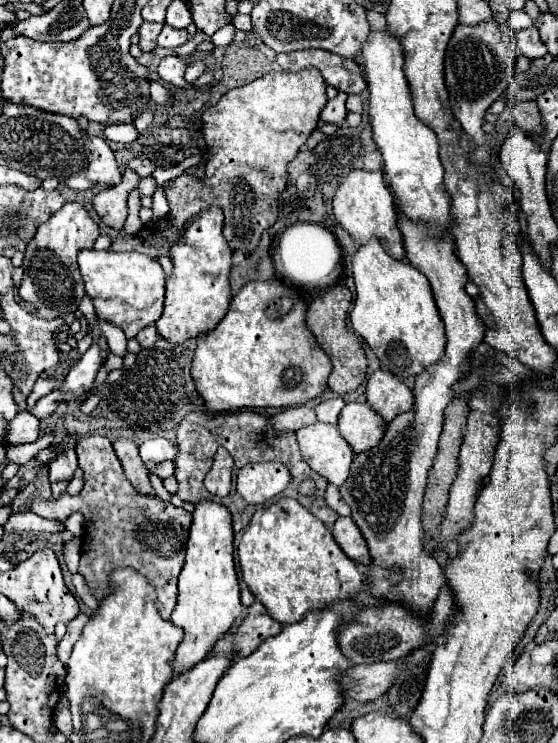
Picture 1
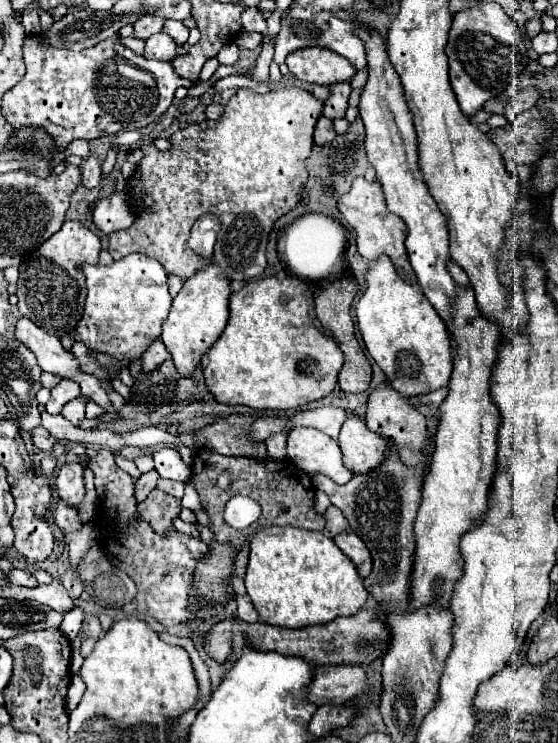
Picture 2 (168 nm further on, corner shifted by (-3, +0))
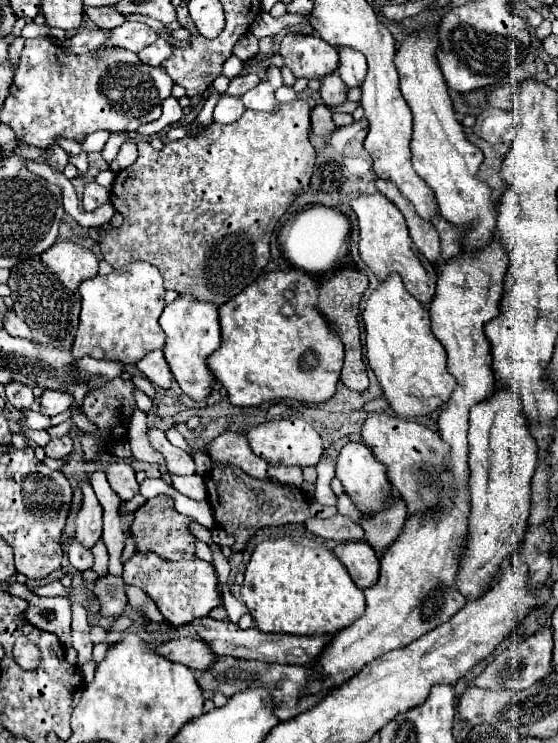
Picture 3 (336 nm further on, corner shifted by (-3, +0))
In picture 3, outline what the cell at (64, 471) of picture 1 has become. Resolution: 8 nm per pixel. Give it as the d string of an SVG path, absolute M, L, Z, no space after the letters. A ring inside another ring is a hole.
M83 482L81 484L83 488L83 506L75 518L75 526L77 526L77 542L81 546L85 546L87 550L91 550L97 540L101 538L101 514L103 514L103 508L101 504L97 502L97 496L91 488L91 484Z

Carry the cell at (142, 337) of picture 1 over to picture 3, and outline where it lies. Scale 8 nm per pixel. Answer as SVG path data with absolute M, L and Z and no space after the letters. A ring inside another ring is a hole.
M161 350L147 354L143 360L137 362L137 368L139 368L155 386L159 386L159 388L163 388L163 390L169 390L169 388L171 388L173 374L171 374L169 364L167 364L167 360L165 360L165 356L163 356Z

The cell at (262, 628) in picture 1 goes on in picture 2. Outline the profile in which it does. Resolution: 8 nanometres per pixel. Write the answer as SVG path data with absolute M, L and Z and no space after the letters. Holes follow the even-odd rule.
M223 620L219 624L215 624L209 634L205 636L205 650L217 660L217 662L225 662L229 658L229 654L233 652L233 646L231 646L231 640L233 640L233 626L235 624L241 624L241 630L243 630L243 636L245 636L245 628L247 628L247 622L243 620Z

